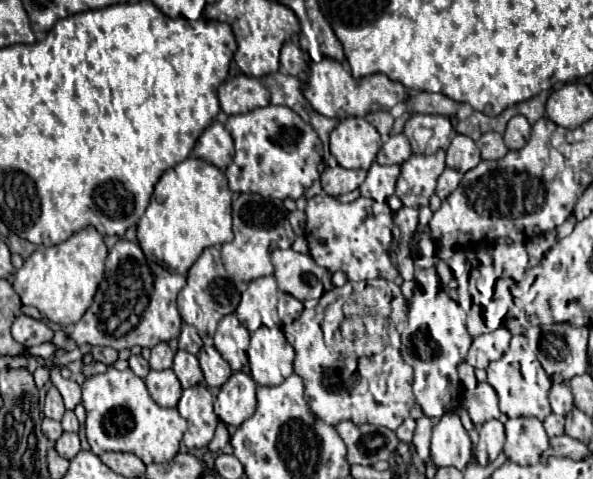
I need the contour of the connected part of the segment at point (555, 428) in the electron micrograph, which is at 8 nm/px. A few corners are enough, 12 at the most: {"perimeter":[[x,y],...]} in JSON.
{"perimeter":[[550,413],[544,429],[550,437],[564,433],[564,417]]}

